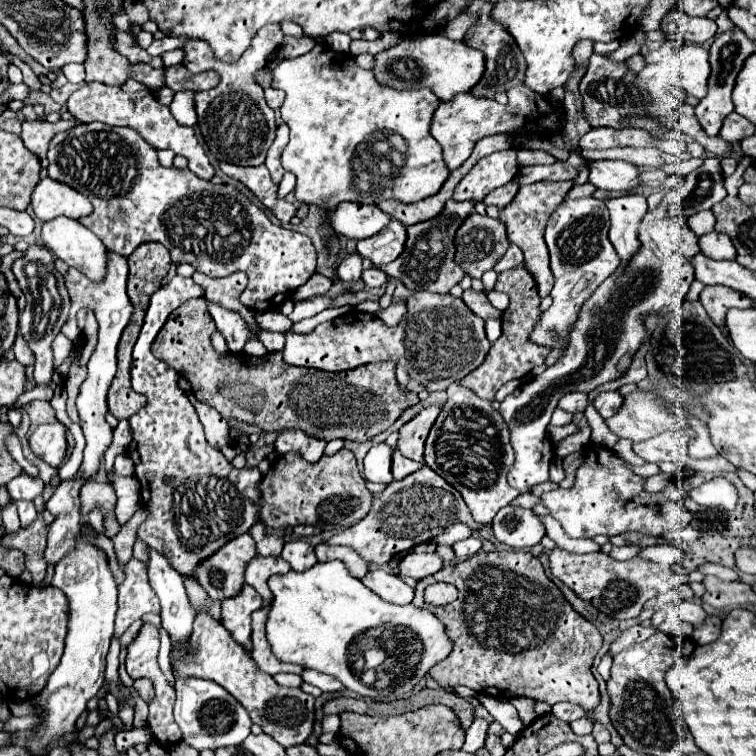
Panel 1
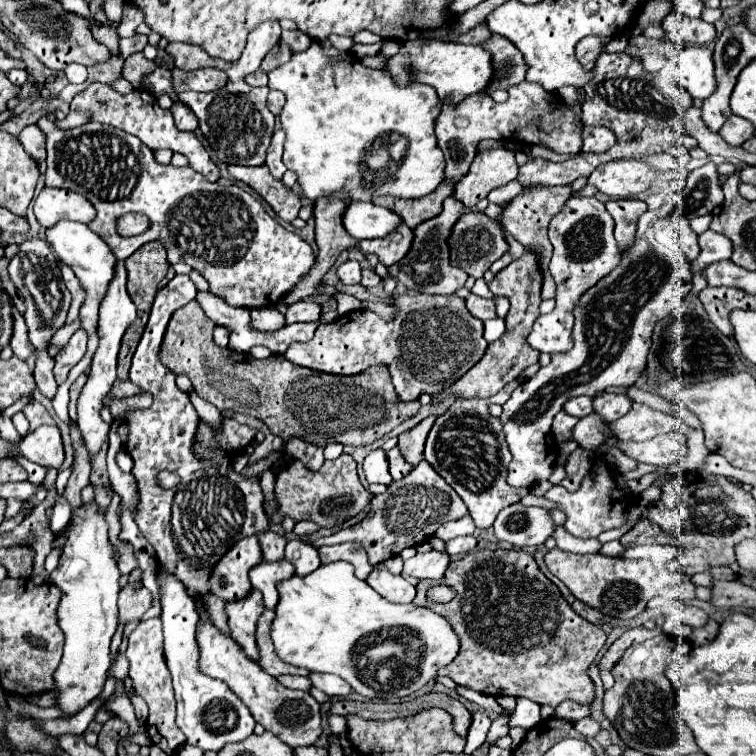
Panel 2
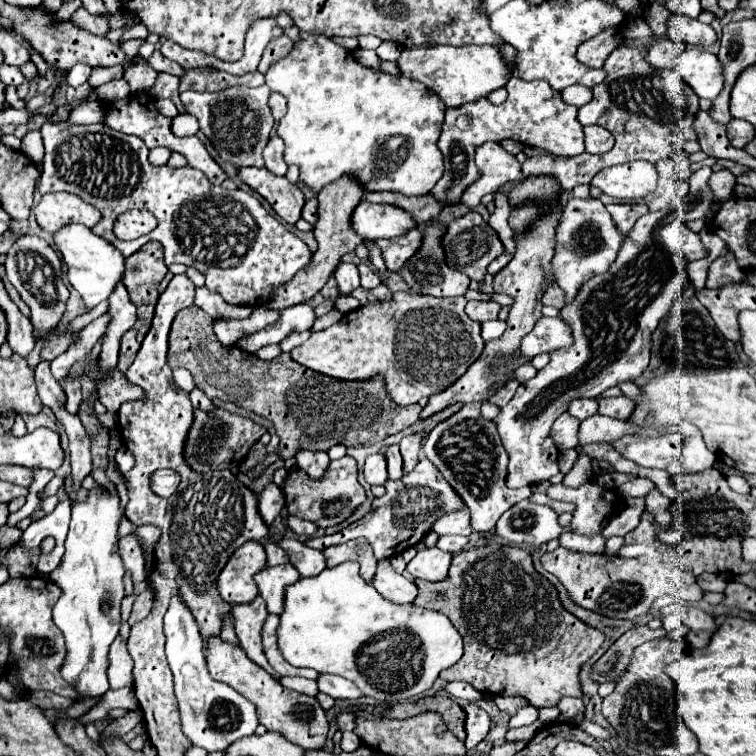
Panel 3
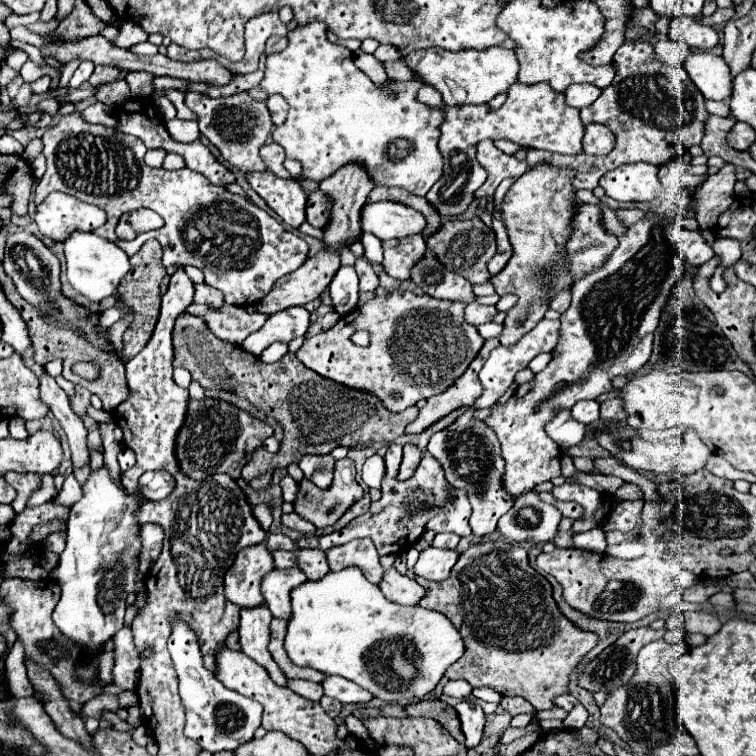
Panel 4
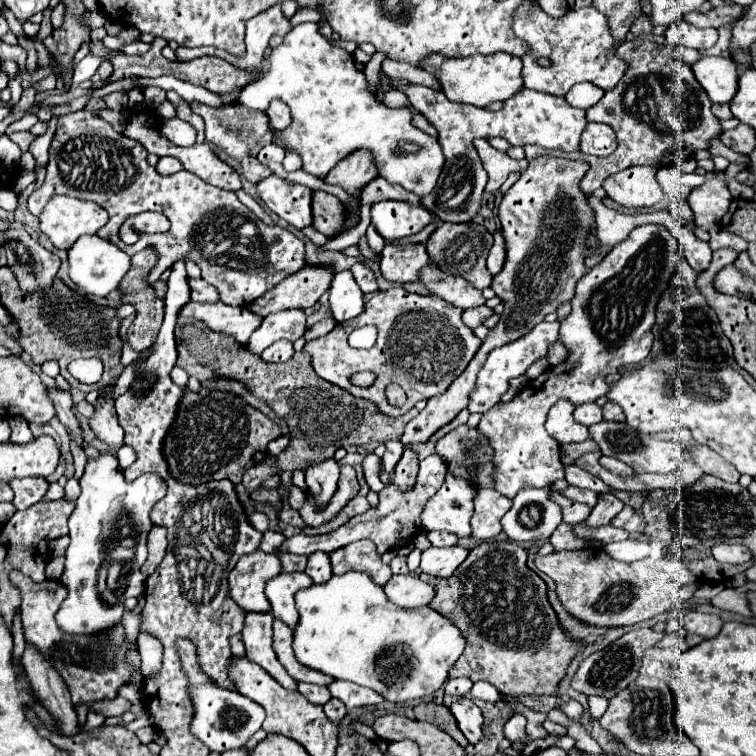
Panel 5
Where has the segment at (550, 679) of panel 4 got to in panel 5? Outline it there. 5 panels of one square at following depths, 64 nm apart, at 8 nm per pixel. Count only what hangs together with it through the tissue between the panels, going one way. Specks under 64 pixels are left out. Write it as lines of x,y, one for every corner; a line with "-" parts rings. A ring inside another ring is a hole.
482,542
470,550
468,558
456,568
450,578
434,578
424,574
420,574
420,578
432,584
436,590
436,596
428,606
446,616
466,640
466,650
452,666
450,678
466,676
472,682
486,680
506,696
550,696
556,694
570,662
586,648
584,642
570,638
568,632
560,626
560,620
548,602
546,582
526,566
526,550
516,542

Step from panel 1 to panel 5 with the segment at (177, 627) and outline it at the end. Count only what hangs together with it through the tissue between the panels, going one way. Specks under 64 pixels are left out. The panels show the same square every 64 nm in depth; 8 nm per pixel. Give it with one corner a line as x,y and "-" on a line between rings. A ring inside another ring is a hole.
178,638
174,642
174,648
178,652
182,670
188,678
188,696
192,702
190,734
196,736
200,742
204,742
212,752
226,752
226,750
244,748
246,742
250,740
250,736
262,726
264,708
238,692
218,686
208,674
204,674
198,664
198,652
196,652
196,646
192,640

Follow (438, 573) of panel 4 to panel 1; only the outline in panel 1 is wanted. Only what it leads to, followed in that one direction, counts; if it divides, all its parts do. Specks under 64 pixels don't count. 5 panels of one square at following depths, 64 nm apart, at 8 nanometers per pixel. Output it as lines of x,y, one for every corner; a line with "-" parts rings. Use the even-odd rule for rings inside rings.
408,554
400,560
400,578
414,578
414,580
422,580
426,576
432,576
434,572
438,572
442,568
442,560
438,558
438,554

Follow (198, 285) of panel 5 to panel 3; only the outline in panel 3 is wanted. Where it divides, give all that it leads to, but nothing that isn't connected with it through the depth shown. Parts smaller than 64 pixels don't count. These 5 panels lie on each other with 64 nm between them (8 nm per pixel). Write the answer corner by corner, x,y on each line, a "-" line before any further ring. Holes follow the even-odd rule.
196,288
194,304
202,308
212,320
244,320
252,312
252,308
248,306
226,304
222,296
216,296
216,292
210,292
208,288

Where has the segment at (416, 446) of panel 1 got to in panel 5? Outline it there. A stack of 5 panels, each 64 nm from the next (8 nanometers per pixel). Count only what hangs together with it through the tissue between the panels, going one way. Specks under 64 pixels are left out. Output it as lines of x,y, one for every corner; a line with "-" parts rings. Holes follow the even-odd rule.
406,448
402,460
398,462
398,466
396,466
396,470
394,470
392,480
394,480
400,488
408,490
408,488
412,488
412,484
414,484
414,480
416,480
416,472
418,472
418,454
416,454
412,448

